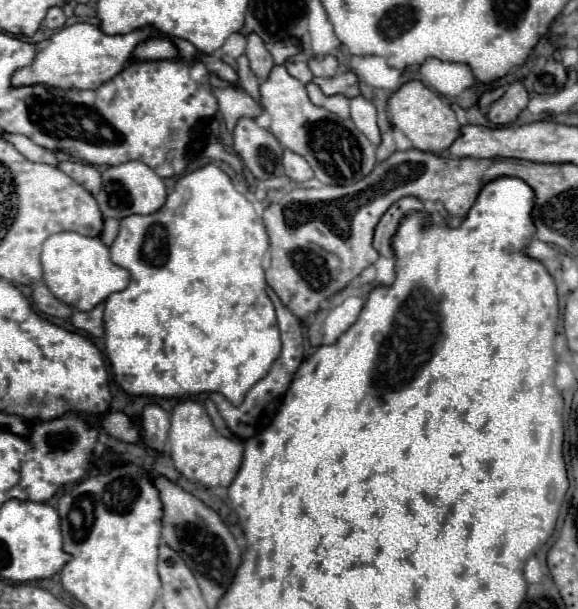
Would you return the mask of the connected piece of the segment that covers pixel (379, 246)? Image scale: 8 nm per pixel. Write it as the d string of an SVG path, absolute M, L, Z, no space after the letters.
M400 198L398 202L394 202L390 206L390 210L386 210L386 214L380 218L376 230L374 230L374 248L378 250L380 256L386 258L394 258L392 248L390 248L390 238L396 232L398 222L402 220L402 216L408 210L420 210L420 212L444 212L444 206L440 202L428 202L428 200L420 200L420 198Z

